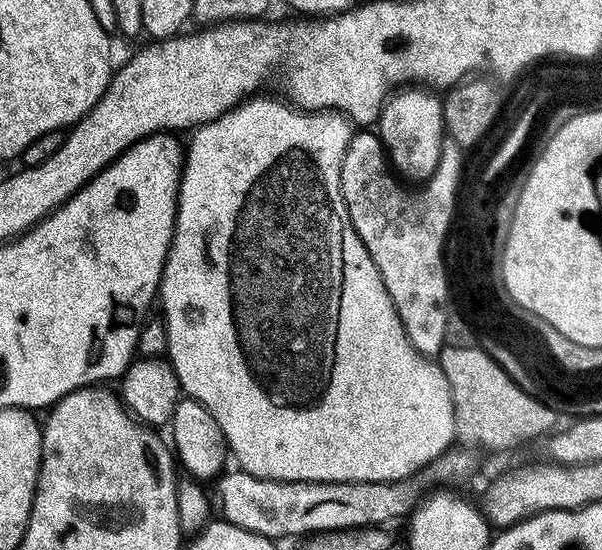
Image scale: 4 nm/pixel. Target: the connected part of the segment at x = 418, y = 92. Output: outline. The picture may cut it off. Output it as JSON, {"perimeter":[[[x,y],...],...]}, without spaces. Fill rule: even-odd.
{"perimeter":[[[423,87],[400,88],[394,95],[388,96],[379,112],[379,140],[383,143],[394,172],[411,183],[426,183],[437,171],[443,154],[443,102],[431,93],[434,92]]]}

